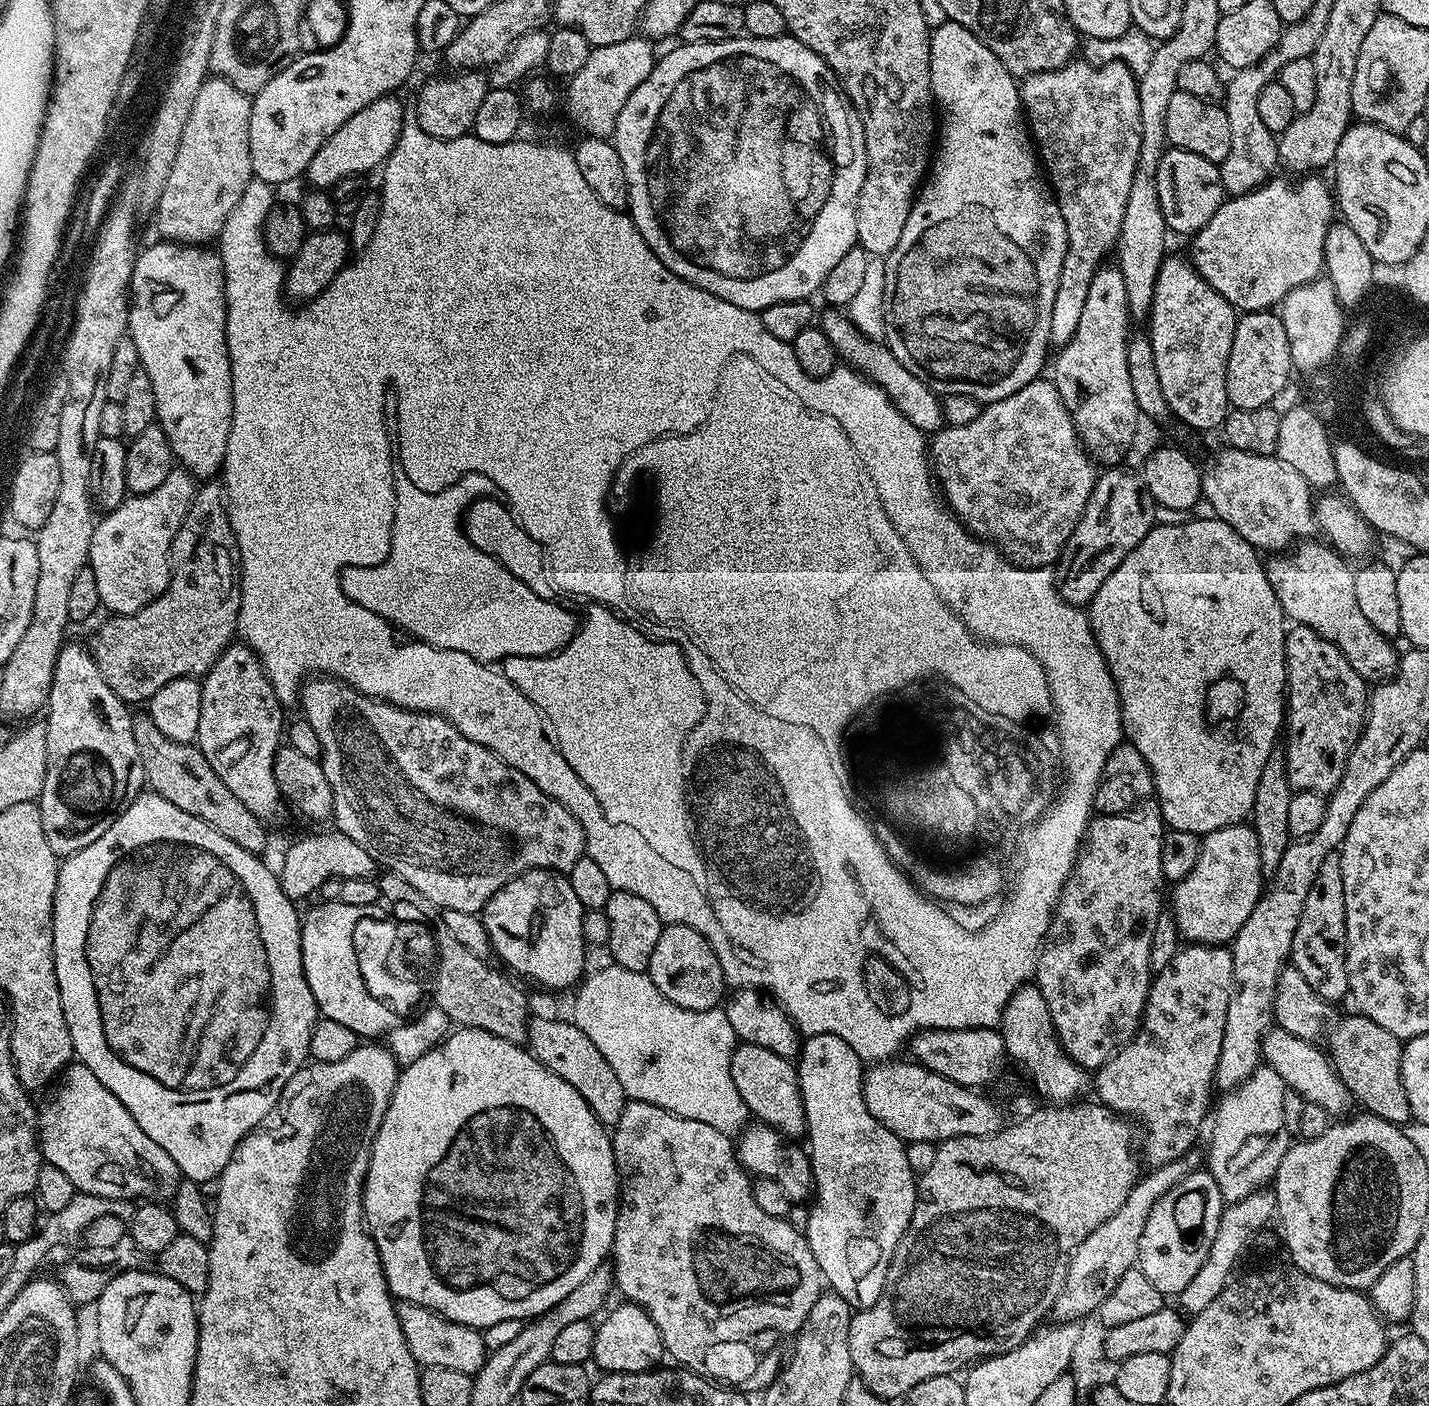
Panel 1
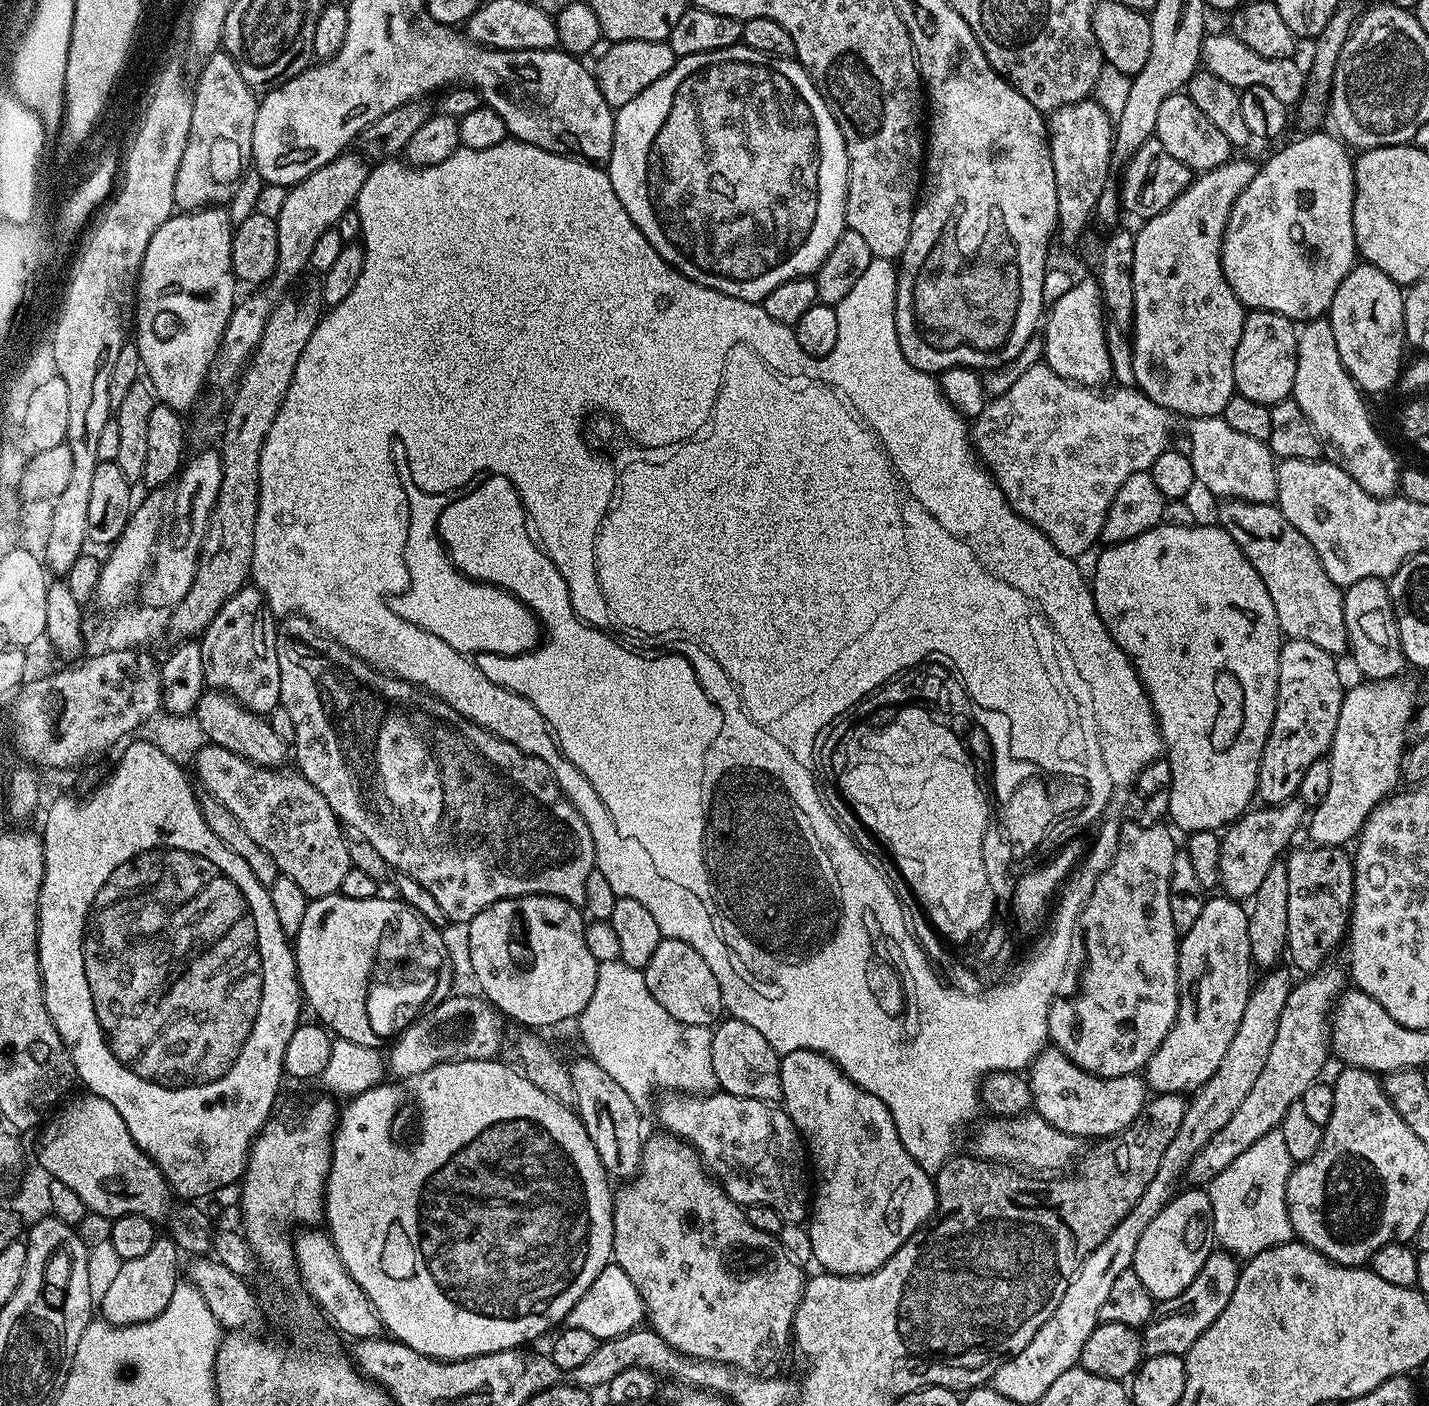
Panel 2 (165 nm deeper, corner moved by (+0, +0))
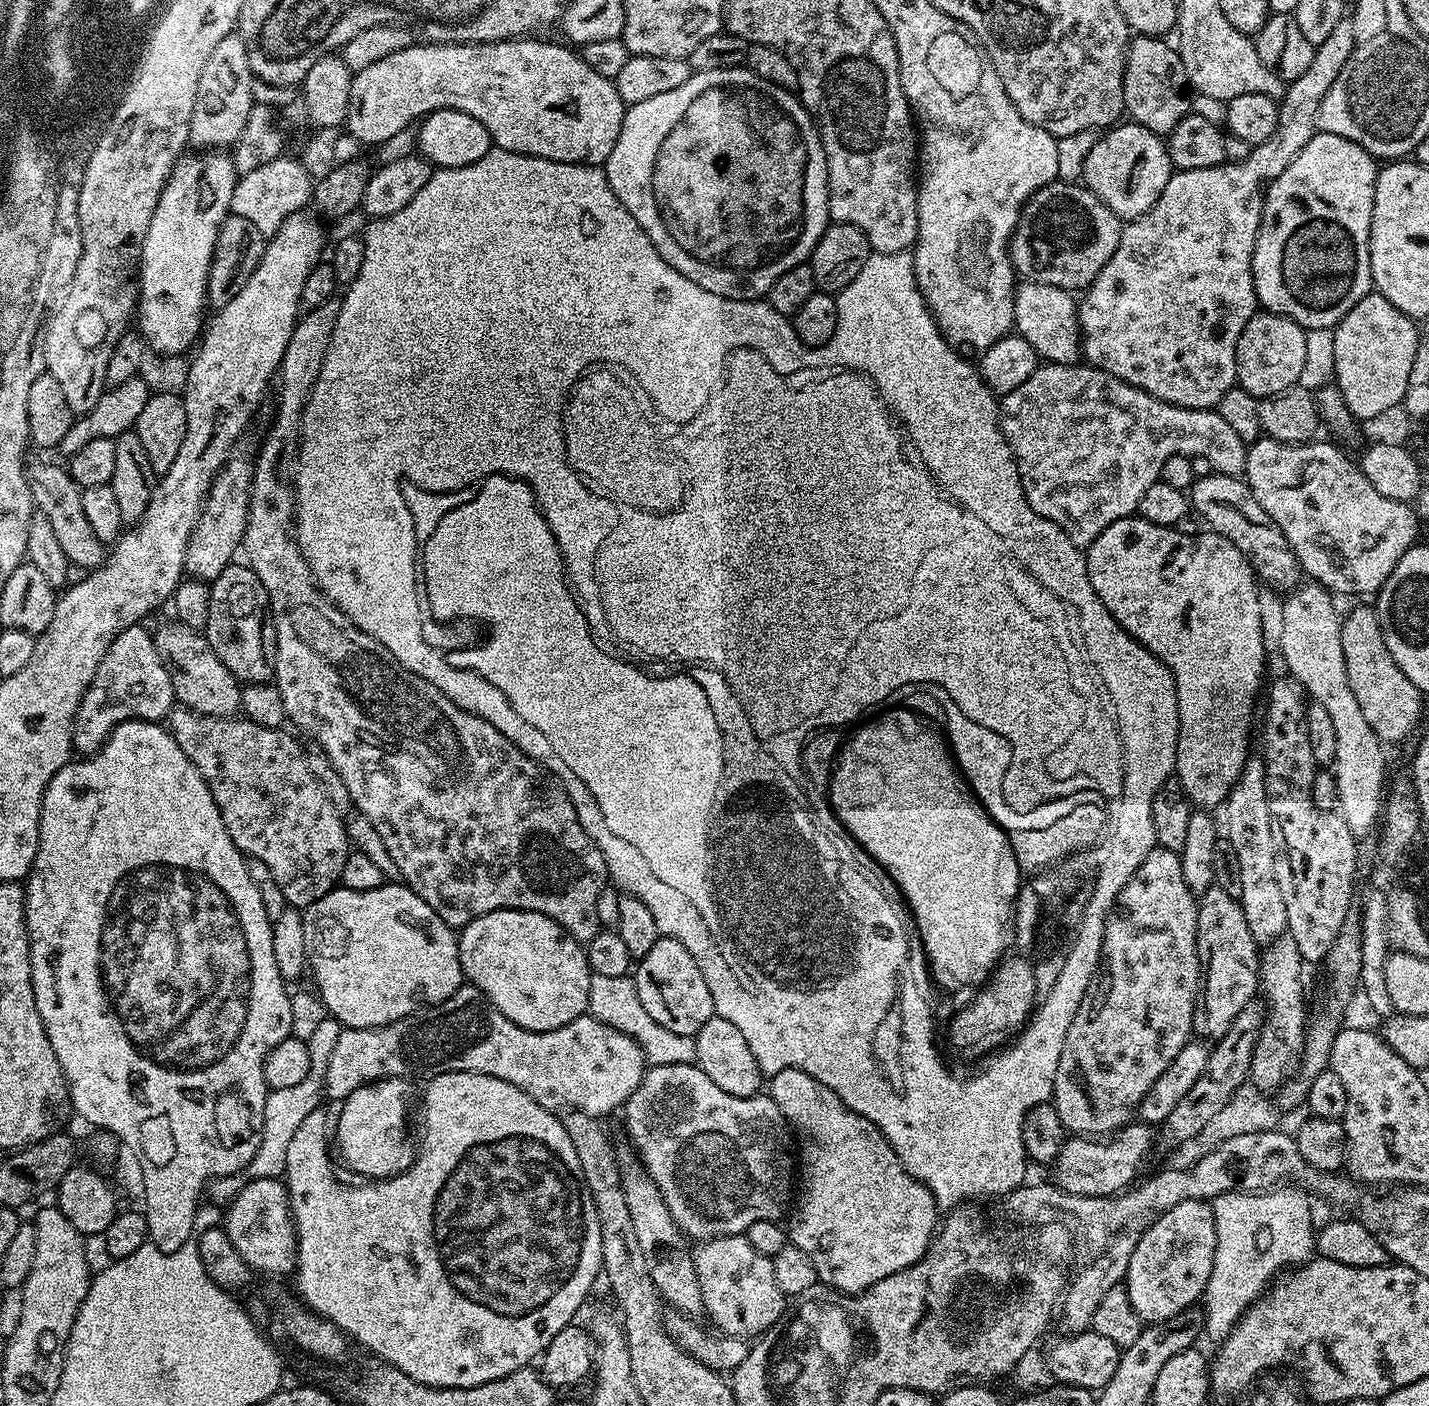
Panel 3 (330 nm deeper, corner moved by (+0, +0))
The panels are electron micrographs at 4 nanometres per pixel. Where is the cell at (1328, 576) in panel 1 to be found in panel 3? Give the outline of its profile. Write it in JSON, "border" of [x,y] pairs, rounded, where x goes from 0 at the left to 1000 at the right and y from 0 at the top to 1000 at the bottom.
{"border":[[[853,337],[838,338],[833,348],[833,363],[847,378],[857,381],[866,391],[869,391],[871,396],[875,400],[877,407],[882,413],[891,415],[893,418],[904,420],[908,417],[910,412],[910,400],[903,388],[900,385],[900,380],[894,377],[894,371],[880,360],[880,354],[874,349],[873,344],[868,339],[855,339]]]}

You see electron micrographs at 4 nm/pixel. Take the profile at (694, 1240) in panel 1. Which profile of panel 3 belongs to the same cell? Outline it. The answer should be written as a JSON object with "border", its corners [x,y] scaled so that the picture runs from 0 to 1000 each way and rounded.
{"border":[[[501,878],[498,881],[499,882],[490,883],[493,885],[488,888],[486,885],[484,890],[494,936],[504,944],[503,947],[507,950],[529,952],[537,948],[535,947],[537,945],[545,940],[550,927],[549,920],[544,917],[544,912],[542,909],[540,894],[530,892],[521,878]]]}

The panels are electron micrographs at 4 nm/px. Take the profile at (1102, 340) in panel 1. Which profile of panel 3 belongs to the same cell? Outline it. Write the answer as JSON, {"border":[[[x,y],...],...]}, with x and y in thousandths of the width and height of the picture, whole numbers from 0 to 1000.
{"border":[[[714,201],[711,203],[710,215],[710,233],[724,249],[728,257],[738,259],[752,259],[756,255],[756,223],[751,208],[747,205],[734,202]]]}

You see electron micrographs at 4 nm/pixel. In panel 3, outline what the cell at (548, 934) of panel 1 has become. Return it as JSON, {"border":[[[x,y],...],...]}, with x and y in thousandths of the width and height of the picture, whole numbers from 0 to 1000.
{"border":[[[362,646],[346,647],[332,653],[325,660],[321,661],[322,686],[325,691],[325,698],[330,702],[340,707],[340,710],[357,727],[365,730],[372,734],[390,733],[396,727],[411,720],[413,698],[414,690],[411,688],[411,678],[409,672],[402,668],[388,653],[376,649],[366,649]]]}

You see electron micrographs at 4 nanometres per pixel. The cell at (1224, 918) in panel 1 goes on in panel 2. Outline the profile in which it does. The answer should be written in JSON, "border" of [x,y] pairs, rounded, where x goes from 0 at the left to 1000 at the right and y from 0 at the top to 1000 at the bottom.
{"border":[[[905,567],[894,573],[882,573],[880,576],[875,575],[861,587],[854,595],[854,600],[854,625],[853,628],[860,639],[873,640],[880,634],[881,628],[886,624],[886,621],[896,607],[905,596],[907,590],[913,585],[915,580],[915,573],[909,567]]]}

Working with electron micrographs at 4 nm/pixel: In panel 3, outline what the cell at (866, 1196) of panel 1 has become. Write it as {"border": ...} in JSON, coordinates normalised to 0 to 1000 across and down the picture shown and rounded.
{"border":[[[558,760],[544,761],[544,764],[542,764],[539,767],[539,771],[540,771],[540,775],[539,775],[540,783],[543,784],[544,789],[547,789],[547,792],[551,797],[552,803],[556,806],[556,811],[558,814],[558,834],[559,836],[560,834],[563,836],[561,839],[560,837],[558,839],[558,850],[556,851],[556,858],[550,868],[550,876],[553,884],[558,886],[558,889],[563,890],[567,895],[567,898],[570,898],[570,903],[573,913],[580,916],[584,916],[586,919],[601,920],[609,915],[612,915],[612,912],[617,912],[617,909],[623,909],[623,906],[628,906],[628,903],[634,903],[637,900],[642,898],[649,890],[656,873],[655,853],[652,851],[652,846],[647,842],[642,841],[633,832],[628,821],[626,821],[626,815],[623,815],[623,812],[617,807],[617,804],[614,801],[612,801],[612,798],[603,795],[603,792],[593,788],[589,784],[589,781],[586,781],[586,778],[584,778],[584,775],[581,775],[581,772],[572,770],[572,767],[570,767],[561,761]]]}

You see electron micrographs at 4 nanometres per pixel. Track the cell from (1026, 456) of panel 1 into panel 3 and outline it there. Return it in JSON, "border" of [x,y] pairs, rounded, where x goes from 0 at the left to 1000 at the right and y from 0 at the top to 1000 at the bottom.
{"border":[[[733,257],[730,260],[726,261],[725,265],[721,266],[721,269],[718,269],[718,272],[715,272],[715,275],[712,275],[712,277],[705,279],[700,284],[700,305],[703,307],[704,314],[712,329],[712,337],[715,340],[715,349],[718,351],[718,357],[721,357],[721,360],[727,367],[741,374],[746,380],[746,383],[749,383],[749,385],[752,385],[752,388],[756,391],[761,390],[761,388],[766,385],[766,383],[768,383],[768,380],[771,380],[771,377],[774,377],[774,374],[782,371],[787,367],[791,367],[796,363],[797,358],[799,357],[800,352],[802,351],[802,349],[804,349],[808,342],[806,321],[809,324],[809,326],[824,323],[835,326],[840,324],[848,332],[846,334],[849,336],[855,339],[868,339],[871,335],[871,329],[873,322],[871,313],[866,312],[866,309],[864,309],[864,306],[850,292],[845,290],[825,290],[821,287],[817,287],[805,280],[802,280],[798,276],[794,276],[787,270],[780,269],[776,265],[772,265],[770,262],[759,260],[756,257],[752,259],[738,259]]]}

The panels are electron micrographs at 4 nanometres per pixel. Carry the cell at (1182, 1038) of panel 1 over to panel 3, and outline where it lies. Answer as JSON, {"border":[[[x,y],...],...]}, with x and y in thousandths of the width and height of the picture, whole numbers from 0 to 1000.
{"border":[[[849,630],[838,640],[838,681],[840,682],[840,707],[834,725],[834,733],[845,741],[854,740],[869,721],[869,716],[880,711],[882,701],[882,679],[879,669],[872,659],[867,639]]]}

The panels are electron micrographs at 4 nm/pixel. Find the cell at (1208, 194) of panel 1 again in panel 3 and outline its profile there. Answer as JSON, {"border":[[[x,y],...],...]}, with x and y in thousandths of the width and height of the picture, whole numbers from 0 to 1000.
{"border":[[[794,87],[782,87],[768,99],[760,110],[757,130],[784,157],[795,156],[810,144],[822,122],[817,103],[810,95]]]}

